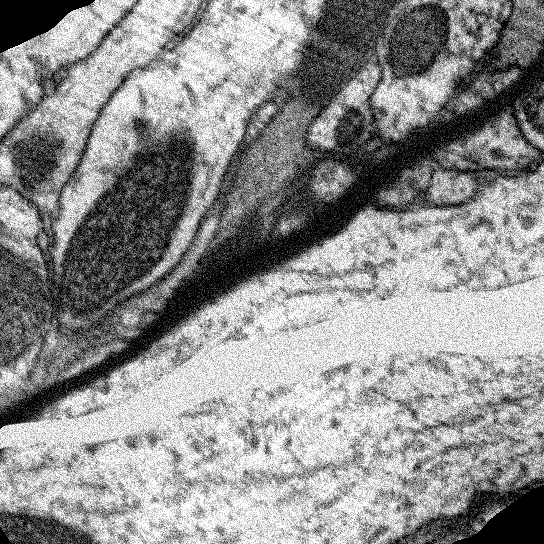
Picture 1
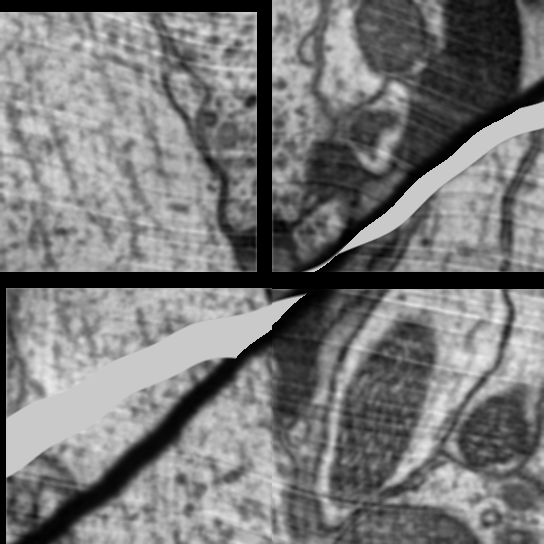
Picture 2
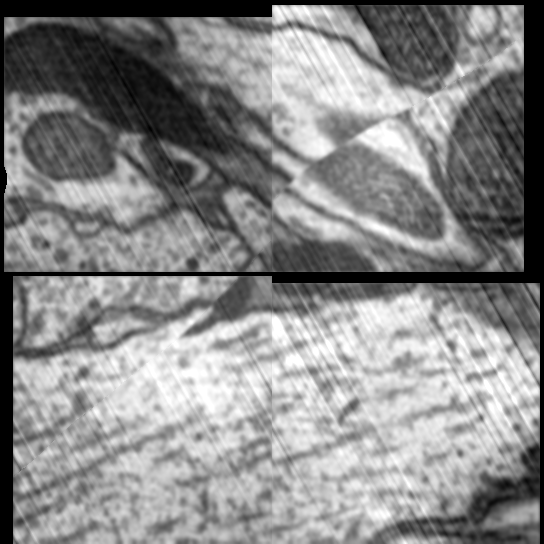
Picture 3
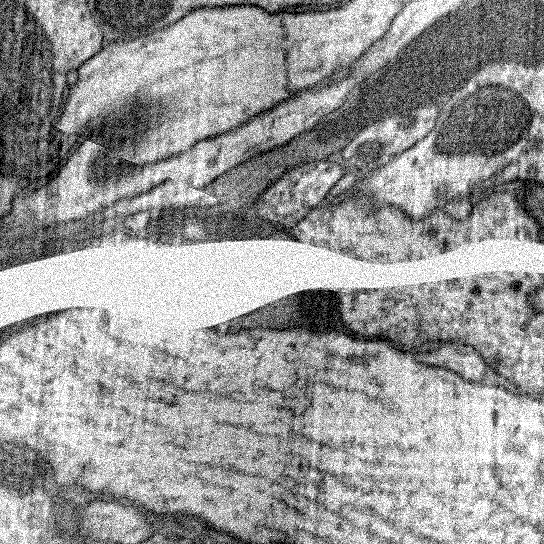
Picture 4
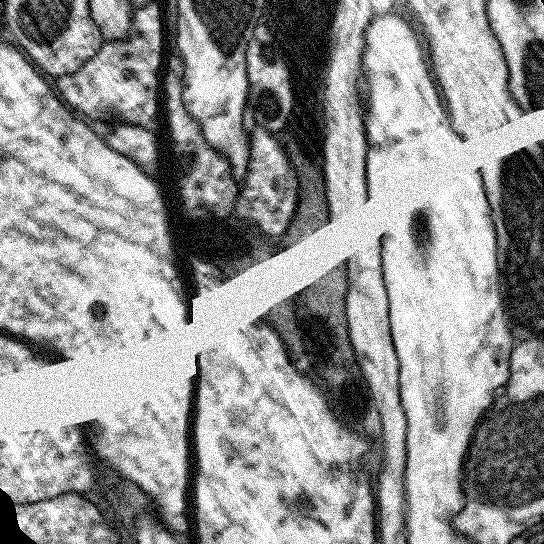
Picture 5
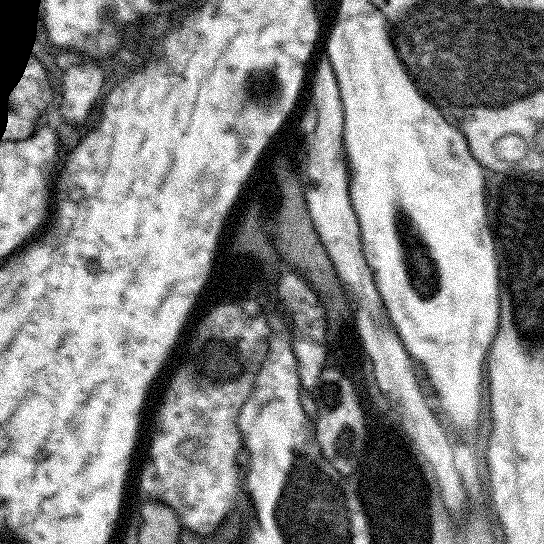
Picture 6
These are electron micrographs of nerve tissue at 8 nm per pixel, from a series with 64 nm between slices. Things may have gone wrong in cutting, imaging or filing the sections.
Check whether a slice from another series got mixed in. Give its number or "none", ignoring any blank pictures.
none

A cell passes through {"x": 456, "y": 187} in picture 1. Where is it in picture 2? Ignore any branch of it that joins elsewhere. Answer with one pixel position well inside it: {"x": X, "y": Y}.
{"x": 187, "y": 93}

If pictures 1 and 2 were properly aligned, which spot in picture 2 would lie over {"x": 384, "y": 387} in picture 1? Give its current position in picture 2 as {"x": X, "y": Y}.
{"x": 112, "y": 244}

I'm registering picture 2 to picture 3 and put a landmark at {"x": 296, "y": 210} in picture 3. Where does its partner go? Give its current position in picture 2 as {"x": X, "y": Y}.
{"x": 338, "y": 338}

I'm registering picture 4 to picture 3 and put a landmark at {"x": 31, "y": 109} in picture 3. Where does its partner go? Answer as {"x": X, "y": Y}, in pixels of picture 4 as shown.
{"x": 527, "y": 85}

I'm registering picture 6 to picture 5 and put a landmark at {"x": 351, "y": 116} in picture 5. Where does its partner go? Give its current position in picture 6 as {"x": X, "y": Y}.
{"x": 400, "y": 365}

